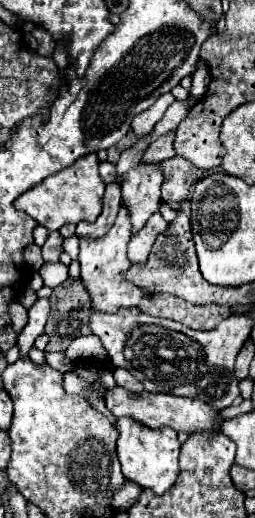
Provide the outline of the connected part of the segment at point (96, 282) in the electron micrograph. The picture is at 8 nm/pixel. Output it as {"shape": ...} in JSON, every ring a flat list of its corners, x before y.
{"shape":[[120,205,116,221,104,237,100,237,100,239,80,237,80,253,78,253,80,275,92,297,92,305,98,311,116,311,118,307,132,307,132,305,138,305,144,297,142,289,138,289,136,285,132,285,120,277,120,273,130,267,130,261,126,257,126,245,128,245,130,235,132,235,130,213,128,213,126,205]]}

